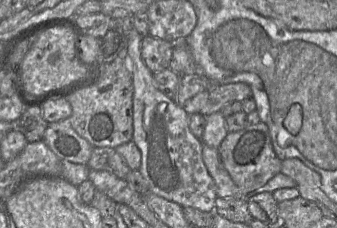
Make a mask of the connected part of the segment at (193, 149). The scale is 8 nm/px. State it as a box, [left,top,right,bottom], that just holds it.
[126,21,217,212]

